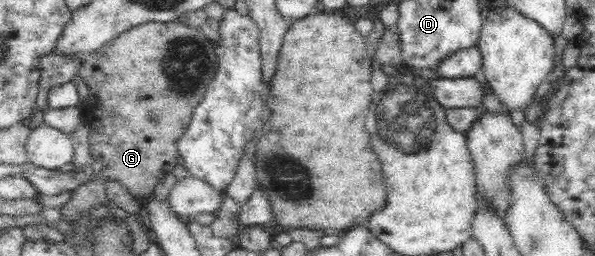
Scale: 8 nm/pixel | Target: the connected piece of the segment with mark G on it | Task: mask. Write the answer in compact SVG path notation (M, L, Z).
M148 21L133 26L130 30L118 34L108 44L104 44L100 49L88 53L81 58L81 65L78 65L77 75L83 79L89 88L89 95L82 106L82 117L84 122L90 127L89 142L91 147L91 157L93 160L102 162L102 174L106 174L108 179L120 183L134 199L150 196L156 184L164 177L171 173L177 164L178 147L176 143L182 137L182 133L186 132L194 107L202 100L205 91L205 82L214 74L216 66L216 57L213 49L213 41L204 36L199 30L190 28L185 24L172 22L156 22Z

